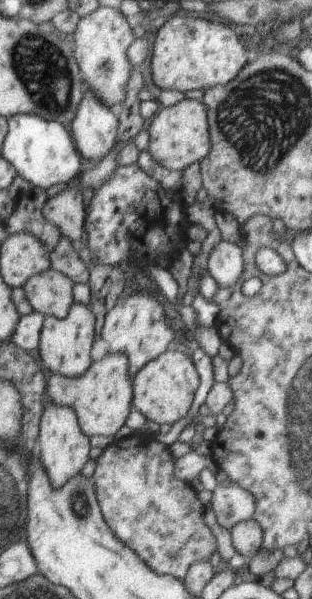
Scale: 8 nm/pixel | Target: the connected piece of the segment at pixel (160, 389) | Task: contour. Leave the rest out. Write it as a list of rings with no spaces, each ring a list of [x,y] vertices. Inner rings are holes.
[[[173,348],[166,354],[161,354],[154,361],[148,362],[139,372],[136,372],[135,383],[135,406],[146,419],[156,422],[156,424],[175,424],[182,420],[190,406],[194,392],[200,384],[198,380],[198,371],[194,368],[192,360],[186,356],[186,353]]]

